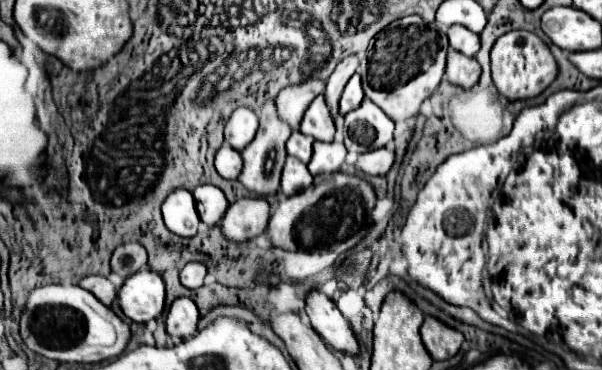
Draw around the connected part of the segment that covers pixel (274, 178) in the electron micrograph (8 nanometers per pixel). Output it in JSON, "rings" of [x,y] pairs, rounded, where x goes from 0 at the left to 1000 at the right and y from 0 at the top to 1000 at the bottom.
{"rings":[[[455,262],[442,268],[442,273],[439,273],[439,289],[435,289],[435,311],[432,311],[432,349],[429,349],[425,370],[419,376],[419,386],[402,403],[405,457],[402,457],[399,478],[395,478],[395,489],[399,489],[412,516],[419,516],[422,527],[442,532],[442,527],[452,527],[452,522],[458,522],[458,516],[465,511],[465,468],[468,468],[475,419],[478,419],[472,392],[475,392],[482,359],[485,359],[482,338],[478,338],[472,322],[465,322],[465,311],[462,311]]]}

